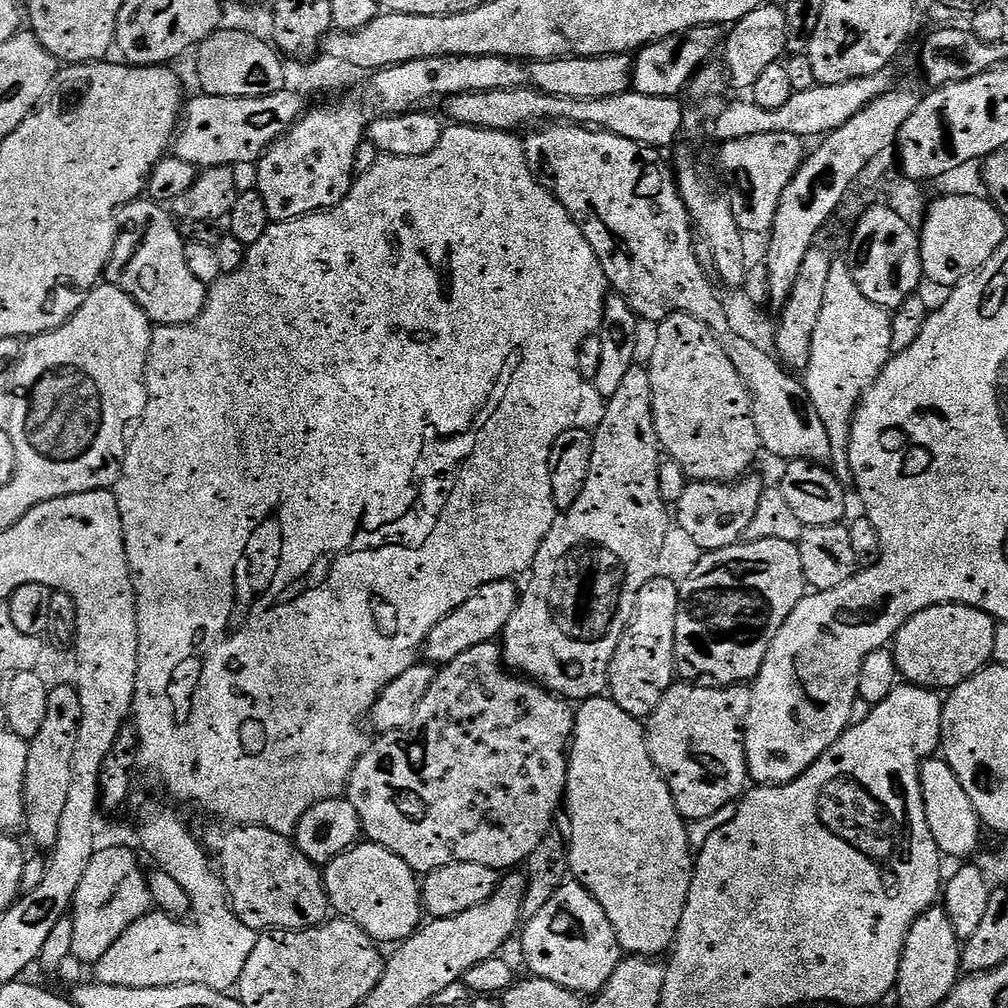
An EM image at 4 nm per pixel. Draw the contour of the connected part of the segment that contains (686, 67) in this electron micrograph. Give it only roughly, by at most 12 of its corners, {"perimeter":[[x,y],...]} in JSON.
{"perimeter":[[691,28],[634,56],[632,88],[679,97],[717,55],[722,32]]}

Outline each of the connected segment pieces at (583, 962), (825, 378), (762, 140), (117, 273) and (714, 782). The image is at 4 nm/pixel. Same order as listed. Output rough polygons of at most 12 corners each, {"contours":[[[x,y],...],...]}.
{"contours":[[[566,882],[523,925],[533,977],[595,994],[622,949],[606,910]],[[833,263],[802,383],[852,484],[856,407],[893,355],[891,315]],[[794,134],[721,147],[745,196],[741,233],[771,233],[782,190],[806,155]],[[147,198],[118,213],[110,265],[156,326],[208,297],[177,221]],[[676,682],[647,717],[685,821],[750,784],[748,686]]]}

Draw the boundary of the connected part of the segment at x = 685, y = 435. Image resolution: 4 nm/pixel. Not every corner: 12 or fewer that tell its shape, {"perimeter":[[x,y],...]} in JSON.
{"perimeter":[[698,318],[659,321],[652,417],[689,481],[761,455],[752,398]]}

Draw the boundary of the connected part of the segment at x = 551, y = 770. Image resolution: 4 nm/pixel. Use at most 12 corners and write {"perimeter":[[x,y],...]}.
{"perimeter":[[499,643],[437,671],[354,766],[363,835],[417,874],[523,865],[573,705]]}

